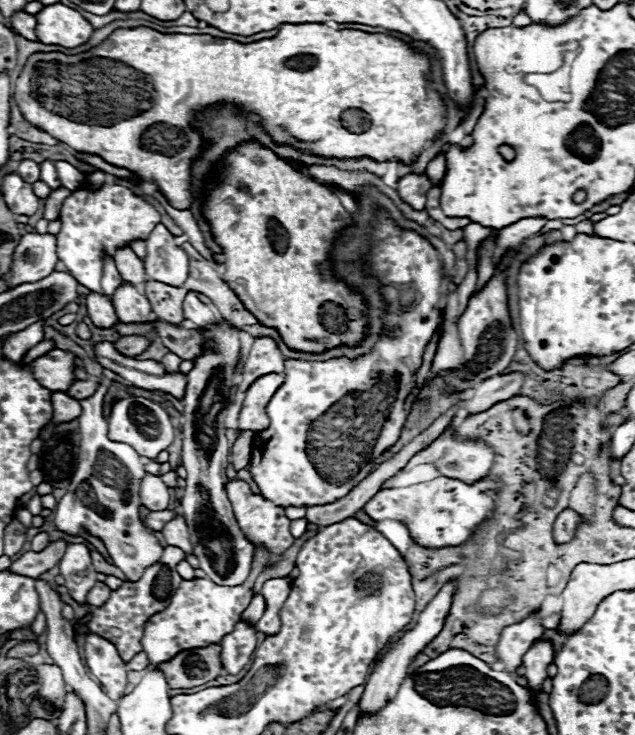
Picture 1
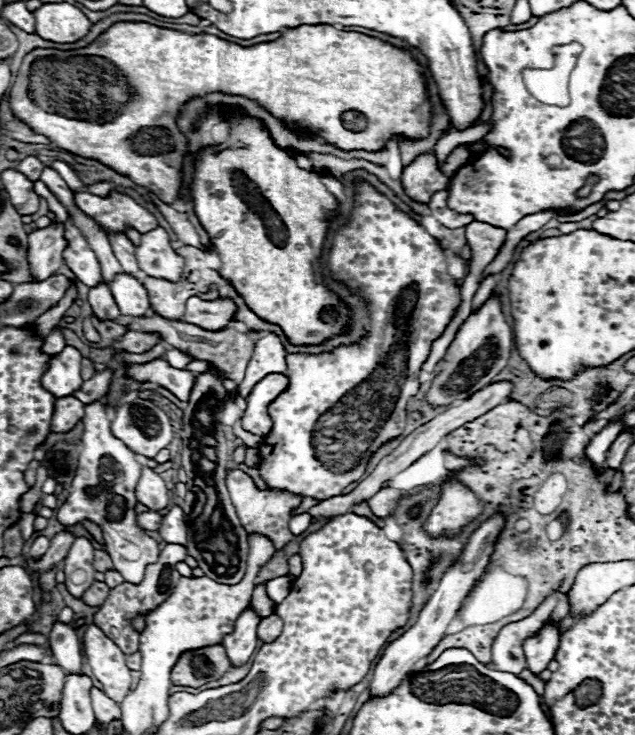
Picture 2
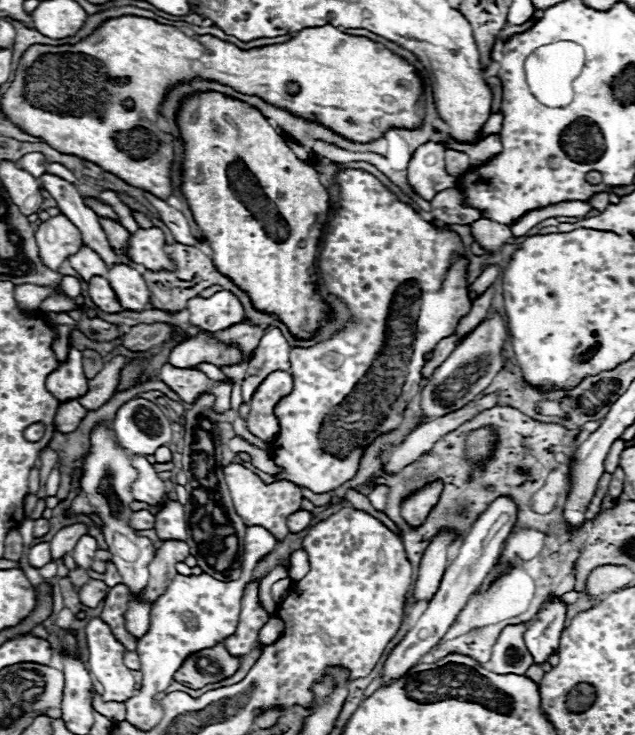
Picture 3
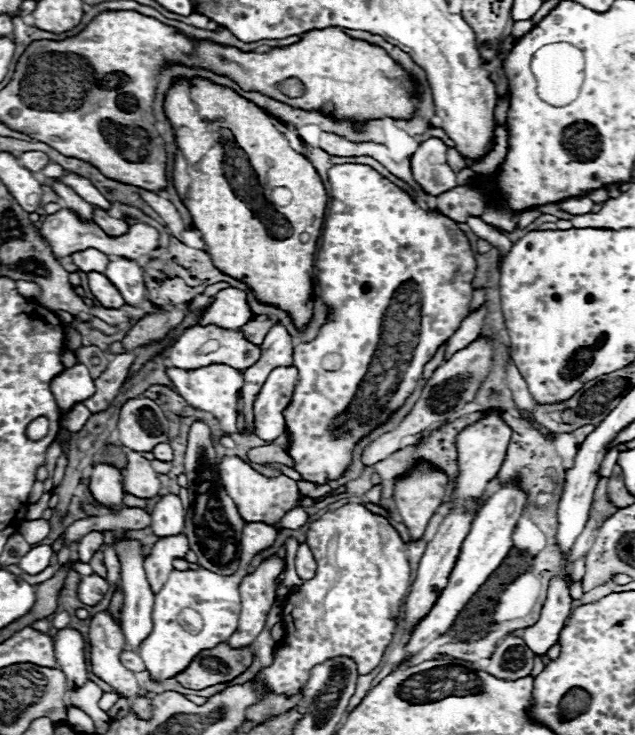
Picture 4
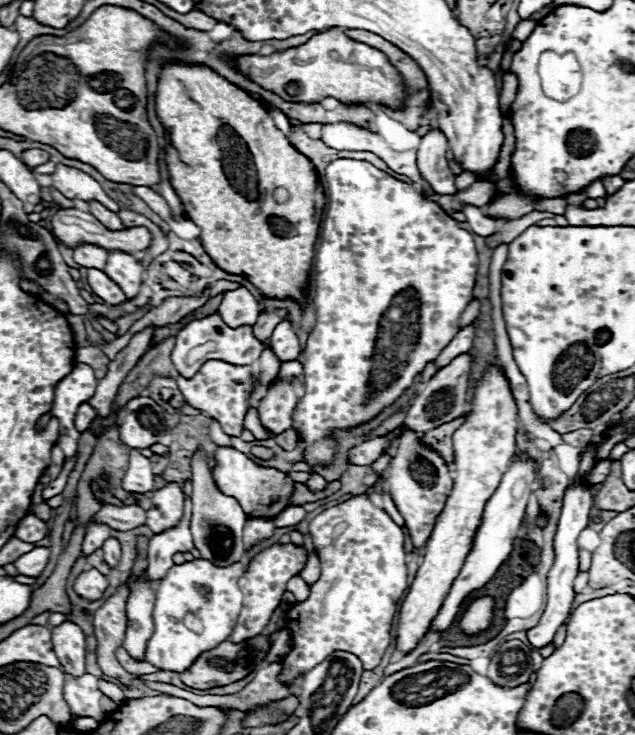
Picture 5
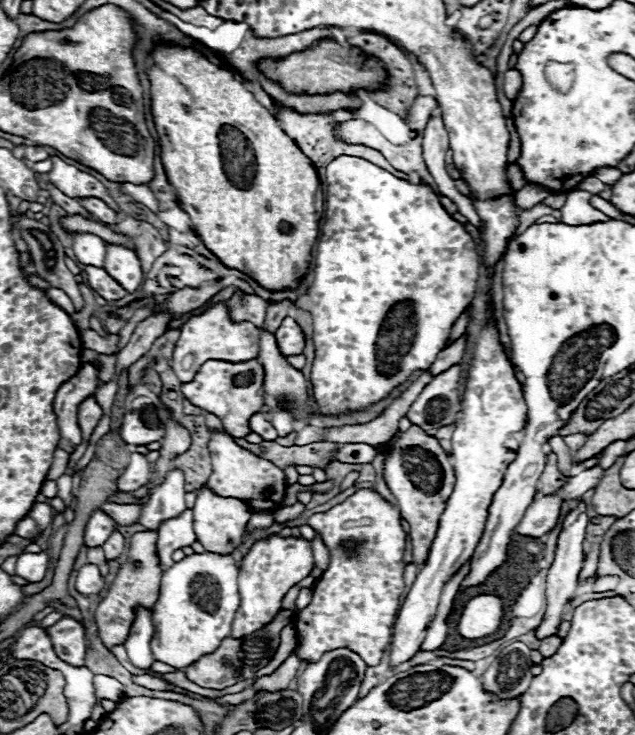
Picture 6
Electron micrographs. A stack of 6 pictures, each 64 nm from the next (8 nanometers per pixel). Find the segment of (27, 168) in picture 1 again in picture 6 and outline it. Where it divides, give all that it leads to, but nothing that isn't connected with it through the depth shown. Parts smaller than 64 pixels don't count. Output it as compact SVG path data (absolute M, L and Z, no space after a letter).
M24 146L24 158L30 162L42 162L50 158L50 152L44 146Z

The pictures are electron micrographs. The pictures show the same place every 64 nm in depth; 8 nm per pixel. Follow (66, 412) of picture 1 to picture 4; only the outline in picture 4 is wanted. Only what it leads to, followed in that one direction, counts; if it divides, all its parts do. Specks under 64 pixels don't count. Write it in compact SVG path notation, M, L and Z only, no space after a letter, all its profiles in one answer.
M80 404L78 410L70 410L70 412L64 412L64 414L60 416L60 428L70 430L70 432L78 432L78 430L86 424L86 420L90 418L90 414L92 414L92 412L86 410L86 406Z

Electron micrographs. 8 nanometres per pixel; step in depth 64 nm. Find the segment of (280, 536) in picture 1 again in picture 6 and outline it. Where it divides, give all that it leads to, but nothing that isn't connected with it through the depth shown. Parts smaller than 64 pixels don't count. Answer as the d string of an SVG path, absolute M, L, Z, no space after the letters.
M226 432L212 434L208 448L212 456L212 474L206 484L212 492L218 496L234 496L244 504L250 504L250 510L254 512L274 512L282 506L286 494L286 478L278 466L240 448Z

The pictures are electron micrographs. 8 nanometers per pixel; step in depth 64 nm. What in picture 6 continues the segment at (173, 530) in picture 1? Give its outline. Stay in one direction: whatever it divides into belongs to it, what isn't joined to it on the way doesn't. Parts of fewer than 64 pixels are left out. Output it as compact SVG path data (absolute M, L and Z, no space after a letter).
M172 470L166 480L152 492L148 504L142 506L140 524L148 530L158 530L158 526L186 510L184 504L184 476L180 470Z

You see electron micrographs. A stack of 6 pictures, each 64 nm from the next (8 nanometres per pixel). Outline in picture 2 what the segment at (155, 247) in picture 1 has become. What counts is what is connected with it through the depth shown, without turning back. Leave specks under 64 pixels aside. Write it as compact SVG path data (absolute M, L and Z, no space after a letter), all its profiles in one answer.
M162 226L142 234L142 242L136 248L140 268L154 278L178 282L184 272L184 258L176 254L172 242Z

